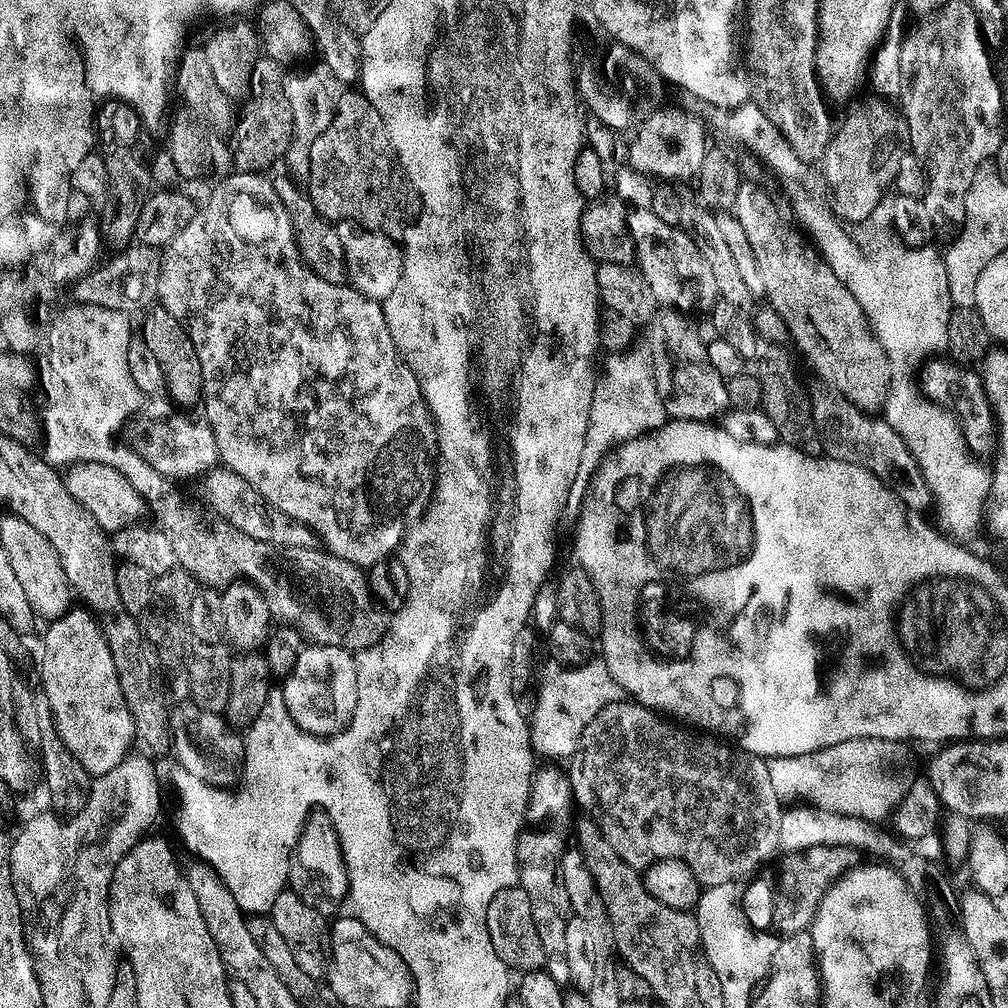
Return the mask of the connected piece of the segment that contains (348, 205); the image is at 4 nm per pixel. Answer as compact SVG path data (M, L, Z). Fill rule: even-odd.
M345 90L339 98L333 121L311 147L306 187L310 202L322 219L350 220L371 232L386 234L391 240L403 241L406 177L400 170L378 110L370 106L363 92Z

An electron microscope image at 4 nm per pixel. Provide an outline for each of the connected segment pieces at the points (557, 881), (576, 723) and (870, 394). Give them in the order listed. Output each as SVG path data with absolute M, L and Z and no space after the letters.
M563 767L544 768L541 772L539 769L532 778L532 789L528 799L528 814L526 817L527 823L529 825L533 824L536 828L525 827L516 843L516 865L520 871L518 884L519 887L526 890L526 894L530 898L530 910L534 914L534 926L538 930L538 938L542 938L546 970L550 974L550 978L554 978L554 982L558 982L561 986L567 985L570 981L570 966L566 966L566 926L570 919L570 909L566 898L566 886L560 878L560 862L570 848L568 840L570 844L570 833L574 828L572 808L574 812L572 787L568 781L567 771Z
M593 658L581 668L552 666L540 684L540 704L532 708L528 733L532 739L532 751L540 756L564 756L570 758L576 753L580 735L584 728L598 714L614 702L625 699L626 693L614 682L603 659Z
M748 182L741 183L734 215L742 222L750 250L754 250L754 258L758 258L763 295L772 303L769 304L771 311L786 322L791 343L796 343L797 350L808 356L809 366L820 375L817 377L821 381L837 388L865 414L879 413L888 401L892 382L890 362L886 350L872 333L862 306L858 306L858 298L846 290L838 274L830 270L823 256L786 216L784 221L779 206L762 189Z

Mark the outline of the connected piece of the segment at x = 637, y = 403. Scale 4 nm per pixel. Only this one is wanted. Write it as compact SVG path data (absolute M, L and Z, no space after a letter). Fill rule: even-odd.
M624 350L609 355L607 359L604 373L601 371L596 381L590 406L590 422L586 426L586 442L582 446L582 462L578 462L578 474L574 474L574 486L570 486L568 495L566 512L572 518L580 515L580 507L588 493L588 483L596 473L596 467L604 461L612 448L633 436L659 428L666 420L664 400L656 389L649 357L644 352L636 352L631 356L628 350Z

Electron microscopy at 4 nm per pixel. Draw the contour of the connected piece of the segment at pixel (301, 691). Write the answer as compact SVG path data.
M308 644L301 647L298 662L283 684L284 705L290 718L309 735L337 736L351 724L358 702L358 674L353 653L338 646Z

